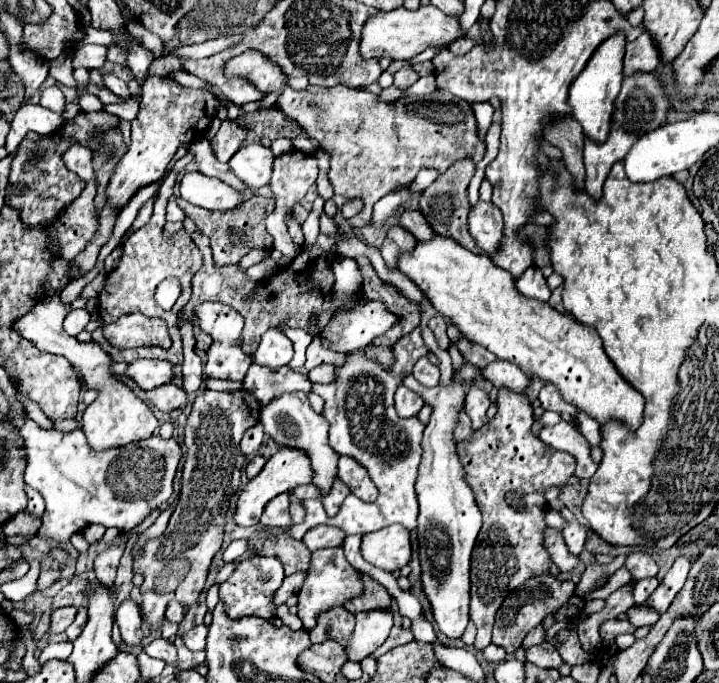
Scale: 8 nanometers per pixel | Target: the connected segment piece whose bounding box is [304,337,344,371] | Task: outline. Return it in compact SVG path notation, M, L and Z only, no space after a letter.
M314 337L312 343L308 345L308 351L306 351L306 369L310 371L312 367L320 365L320 363L330 363L330 365L342 365L344 363L344 355L340 353L334 353L334 351L328 351L322 347L320 339Z

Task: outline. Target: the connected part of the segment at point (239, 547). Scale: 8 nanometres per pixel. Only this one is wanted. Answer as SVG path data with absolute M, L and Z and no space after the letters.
M238 539L238 541L232 541L232 543L230 543L230 547L224 551L224 561L228 563L228 561L234 561L234 559L242 557L242 555L248 551L248 547L250 547L248 539Z

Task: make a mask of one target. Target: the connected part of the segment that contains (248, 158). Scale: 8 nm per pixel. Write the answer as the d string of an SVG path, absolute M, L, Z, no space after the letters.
M262 143L242 145L228 161L232 173L252 191L268 185L271 179L275 156Z

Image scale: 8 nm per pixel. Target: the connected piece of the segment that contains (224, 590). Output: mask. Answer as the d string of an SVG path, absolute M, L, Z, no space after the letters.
M250 557L244 559L238 569L220 585L220 599L226 603L226 613L232 619L240 619L246 615L258 615L258 617L274 617L272 609L268 609L268 597L276 591L276 585L284 579L284 569L280 565L280 559L276 557Z

